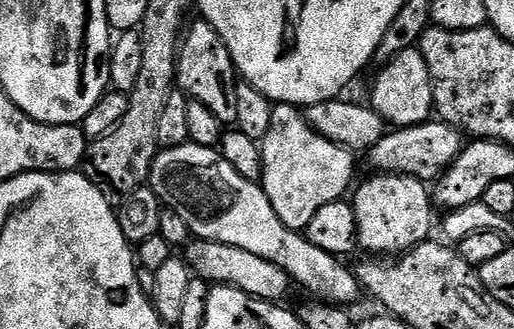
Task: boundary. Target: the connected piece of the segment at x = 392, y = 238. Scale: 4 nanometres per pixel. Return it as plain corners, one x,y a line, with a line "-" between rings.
380,172
372,177
376,178
368,178
355,187
356,198
351,199
358,220
359,249
369,250
372,256
399,256
419,242
429,241
434,211
429,187
419,178
405,174

